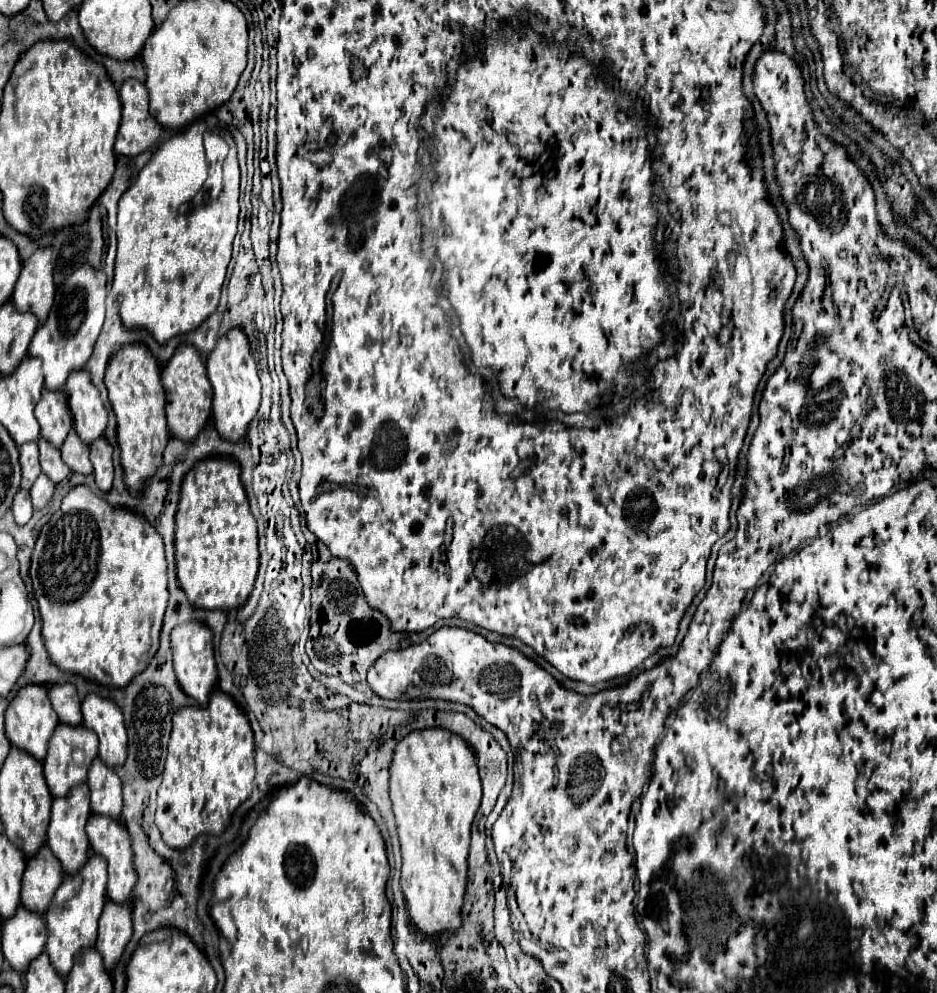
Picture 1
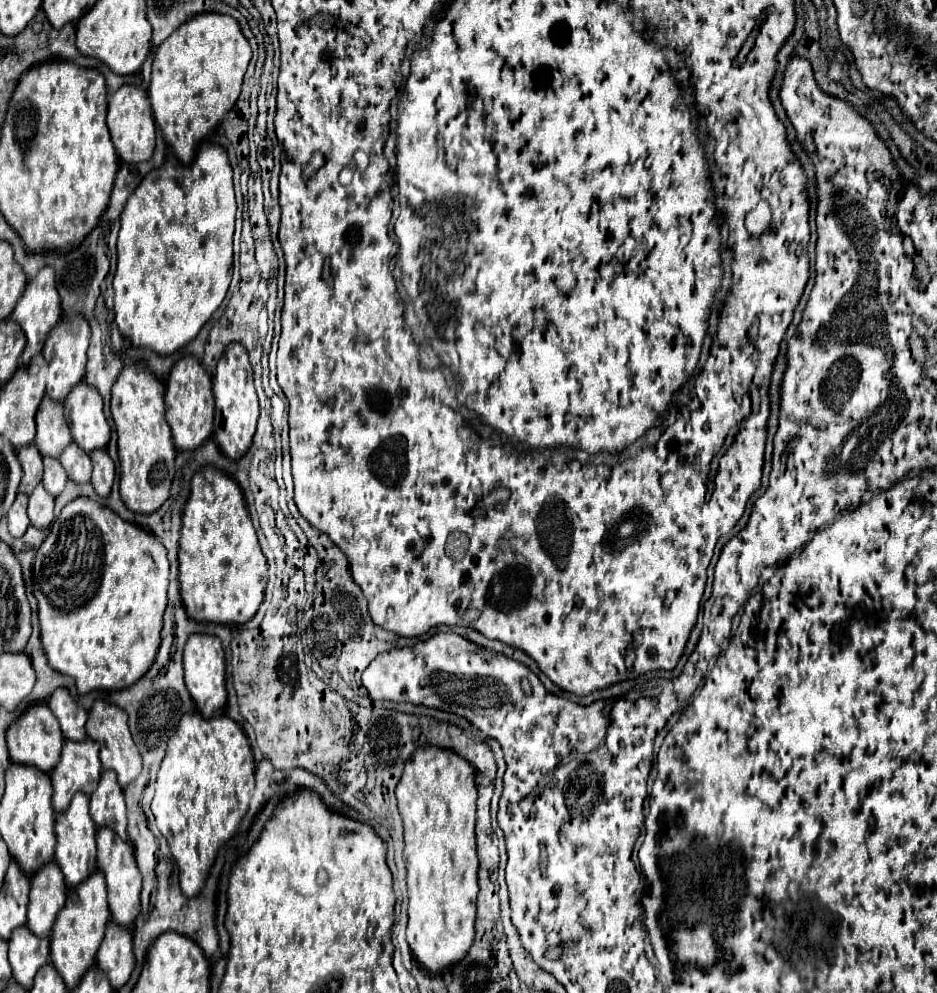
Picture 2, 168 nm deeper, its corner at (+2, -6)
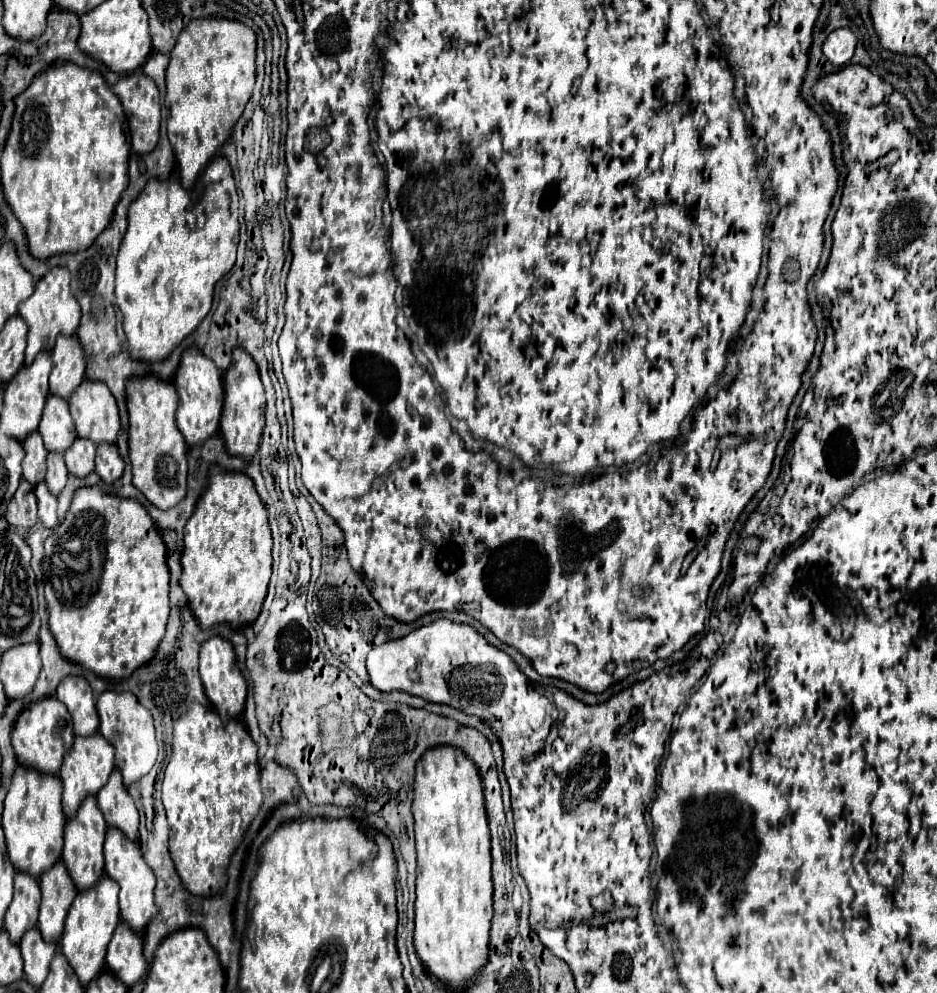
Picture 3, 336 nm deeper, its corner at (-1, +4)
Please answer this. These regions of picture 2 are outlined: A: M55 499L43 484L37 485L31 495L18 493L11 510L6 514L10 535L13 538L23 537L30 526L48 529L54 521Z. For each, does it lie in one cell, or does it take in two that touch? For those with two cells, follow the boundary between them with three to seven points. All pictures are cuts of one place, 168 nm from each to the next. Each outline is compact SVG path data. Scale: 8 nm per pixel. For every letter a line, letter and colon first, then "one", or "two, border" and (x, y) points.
A: two, border (28, 495), (27, 515), (31, 525)

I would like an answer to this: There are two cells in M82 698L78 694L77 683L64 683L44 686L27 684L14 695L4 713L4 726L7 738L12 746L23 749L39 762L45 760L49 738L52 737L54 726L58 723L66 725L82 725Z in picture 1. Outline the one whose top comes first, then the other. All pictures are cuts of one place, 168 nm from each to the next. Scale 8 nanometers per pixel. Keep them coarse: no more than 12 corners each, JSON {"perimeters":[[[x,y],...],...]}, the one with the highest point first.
{"perimeters":[[[77,683],[48,686],[60,723],[82,725]],[[27,684],[4,713],[12,746],[39,762],[59,719],[48,688]]]}

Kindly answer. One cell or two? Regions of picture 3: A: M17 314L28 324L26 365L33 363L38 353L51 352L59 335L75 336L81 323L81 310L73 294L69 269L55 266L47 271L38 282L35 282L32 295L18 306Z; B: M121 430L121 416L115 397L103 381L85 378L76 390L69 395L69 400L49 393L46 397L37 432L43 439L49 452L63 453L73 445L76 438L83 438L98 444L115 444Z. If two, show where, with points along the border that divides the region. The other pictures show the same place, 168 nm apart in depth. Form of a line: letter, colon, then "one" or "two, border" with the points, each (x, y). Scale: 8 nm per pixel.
A: one
B: two, border (68, 400), (69, 414), (74, 431), (78, 437)

